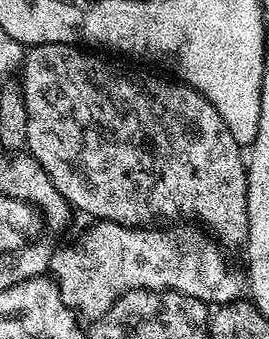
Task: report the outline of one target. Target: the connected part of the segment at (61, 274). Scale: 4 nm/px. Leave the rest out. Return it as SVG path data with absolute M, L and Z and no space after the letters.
M100 220L91 223L91 228L87 230L86 237L83 238L82 244L78 244L75 248L62 248L53 253L50 257L50 272L56 277L58 288L62 292L62 300L75 314L80 314L81 319L86 322L99 320L114 303L118 301L124 294L128 294L132 290L140 290L147 288L148 290L156 290L157 292L179 292L180 294L188 294L192 298L204 301L207 306L217 306L219 304L230 304L239 299L244 292L244 276L241 271L238 272L234 268L230 268L230 264L226 261L227 253L221 247L214 246L211 252L206 252L206 244L198 236L193 236L190 232L165 232L162 226L143 226L140 228L126 228L123 224L117 224L111 220Z

